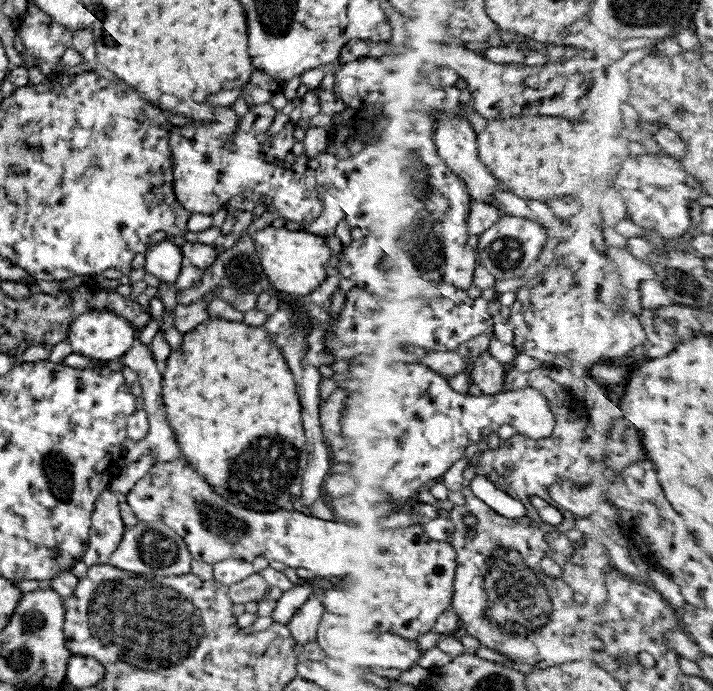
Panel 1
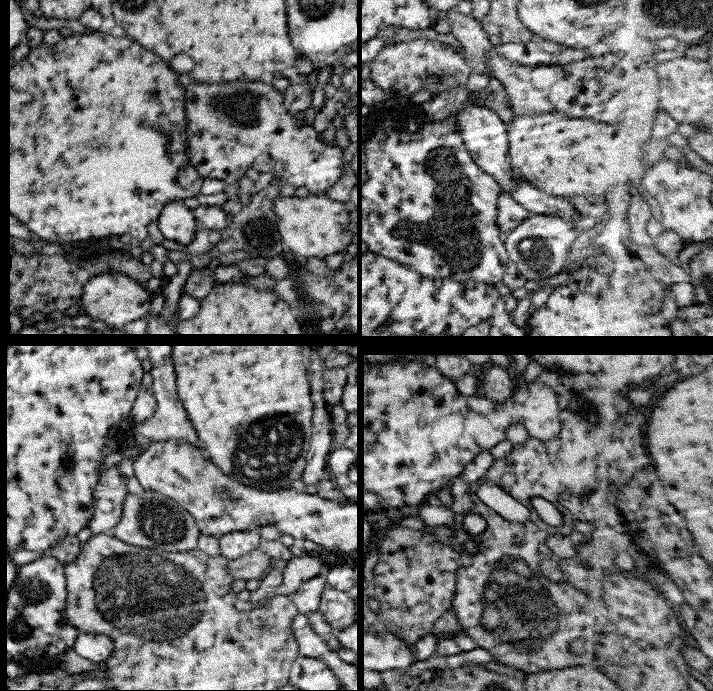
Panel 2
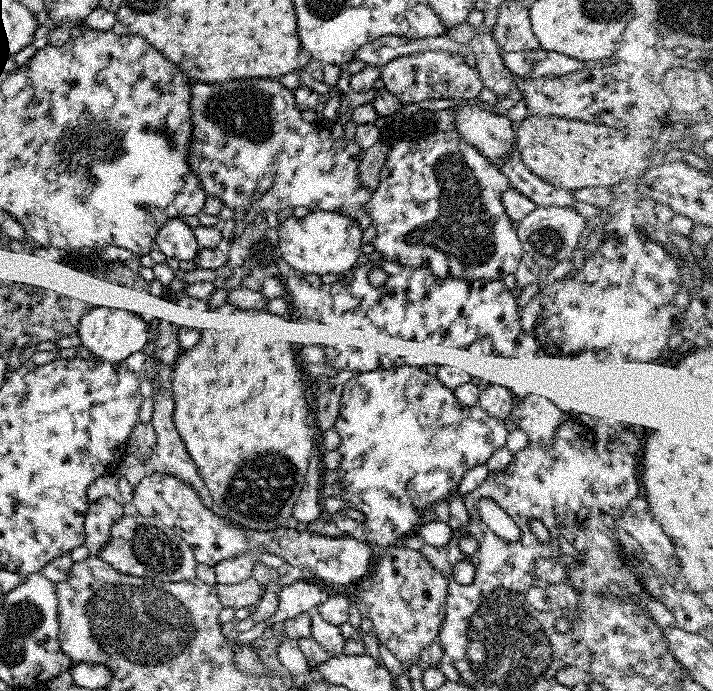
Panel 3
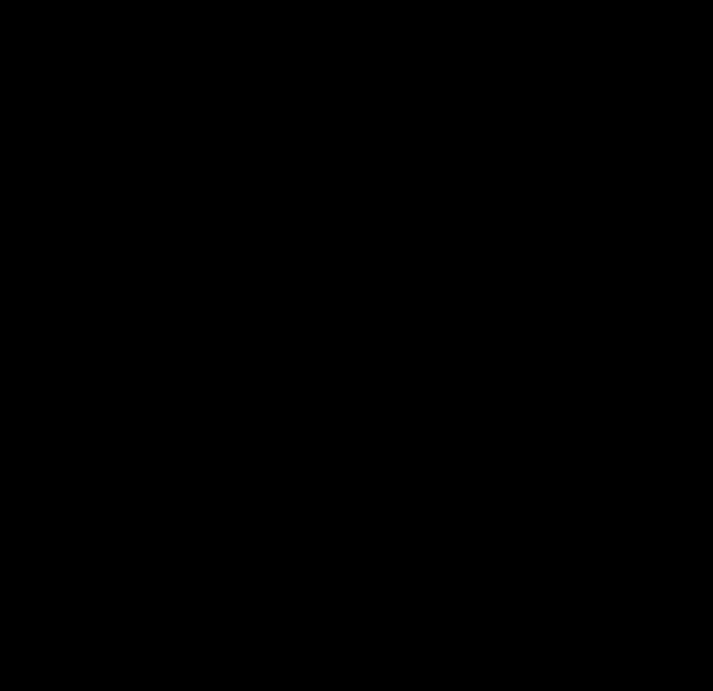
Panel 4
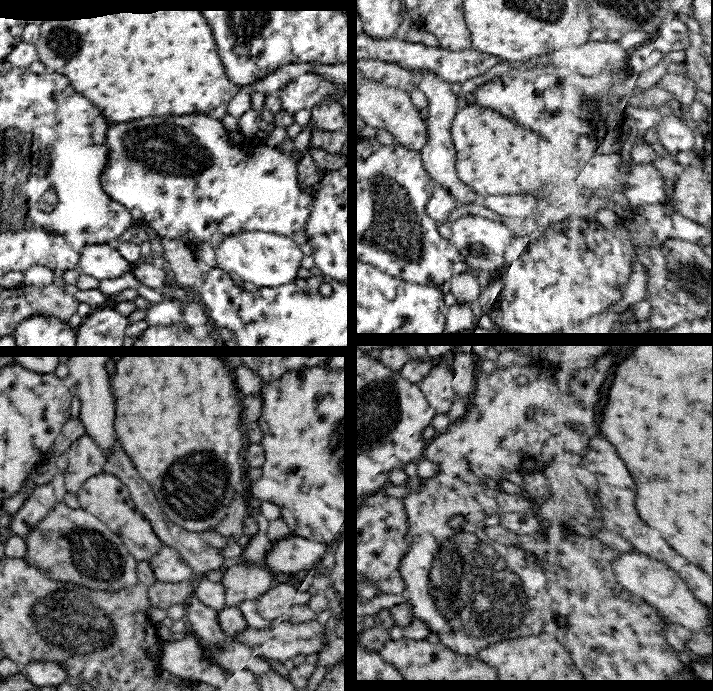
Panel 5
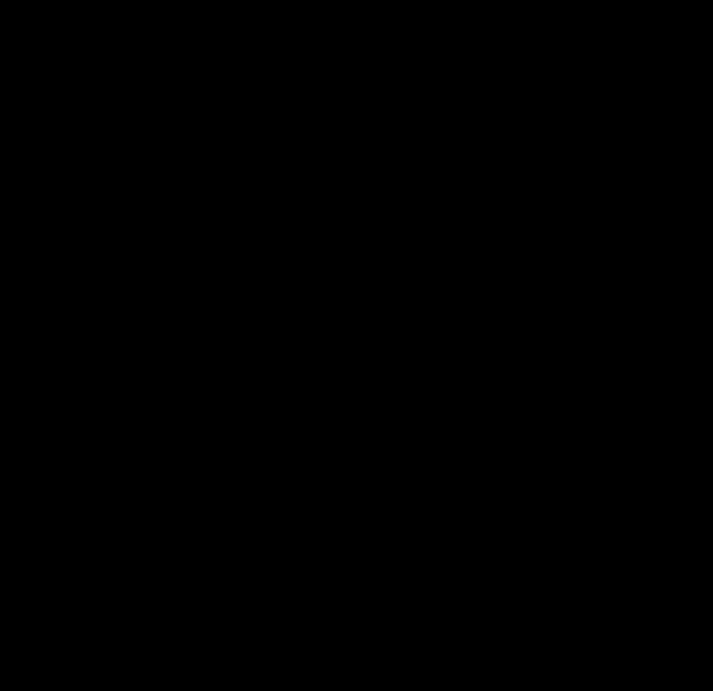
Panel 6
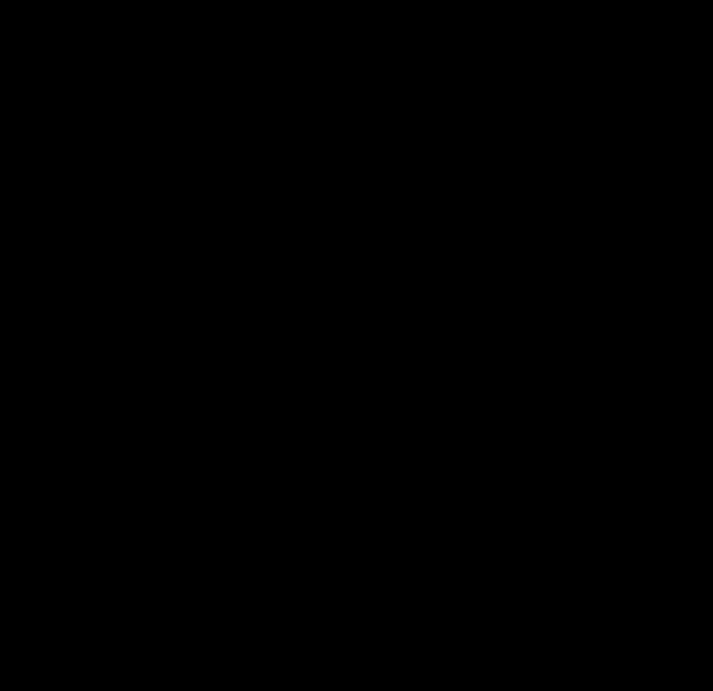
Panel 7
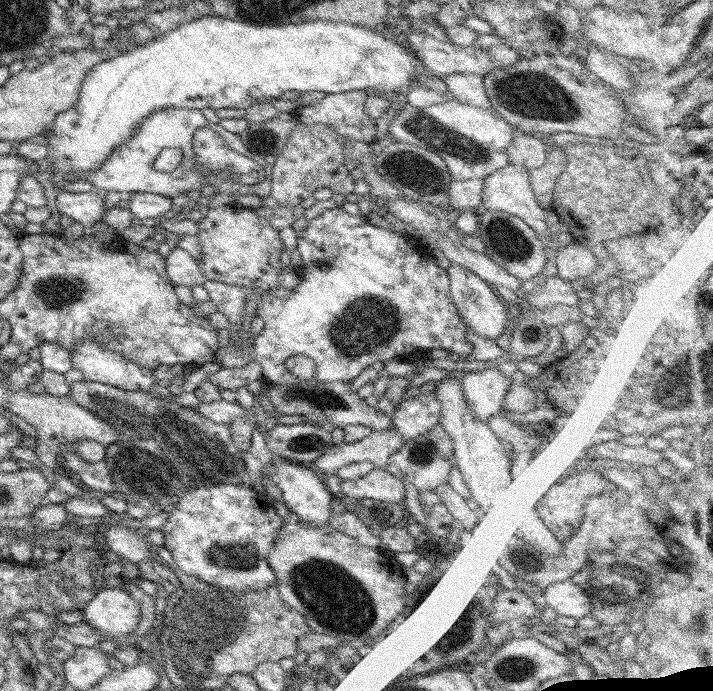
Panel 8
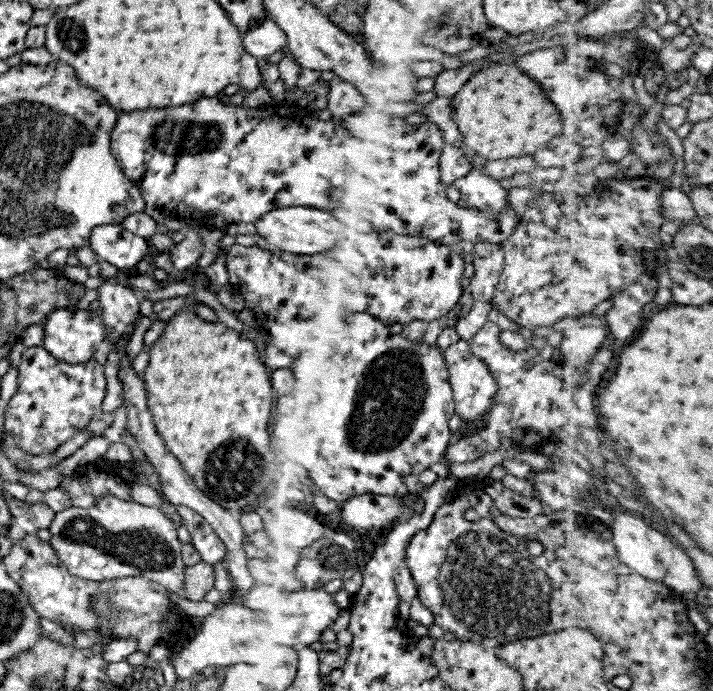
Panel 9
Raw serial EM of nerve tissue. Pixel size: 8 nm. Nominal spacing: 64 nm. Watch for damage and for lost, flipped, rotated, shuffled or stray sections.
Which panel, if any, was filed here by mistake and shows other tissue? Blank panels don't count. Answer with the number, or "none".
8

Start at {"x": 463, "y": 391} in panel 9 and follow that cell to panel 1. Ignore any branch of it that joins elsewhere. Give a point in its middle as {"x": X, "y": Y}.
{"x": 488, "y": 374}

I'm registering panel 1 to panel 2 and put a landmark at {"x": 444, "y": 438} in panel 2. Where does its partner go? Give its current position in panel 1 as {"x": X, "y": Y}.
{"x": 438, "y": 436}

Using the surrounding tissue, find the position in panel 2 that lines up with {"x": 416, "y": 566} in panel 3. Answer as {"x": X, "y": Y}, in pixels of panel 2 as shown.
{"x": 423, "y": 543}

